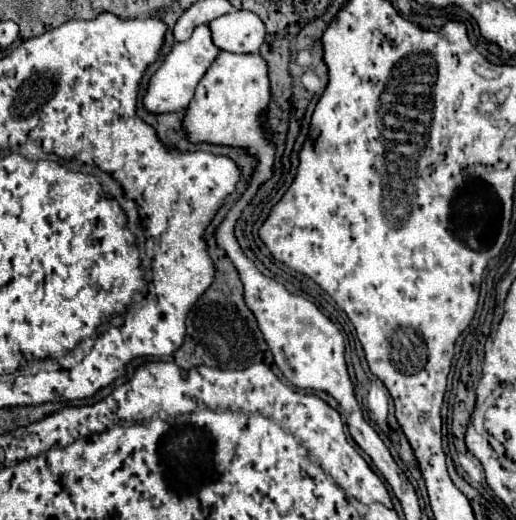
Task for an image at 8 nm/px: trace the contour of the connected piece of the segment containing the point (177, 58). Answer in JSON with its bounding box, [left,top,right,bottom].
[144,25,220,113]

